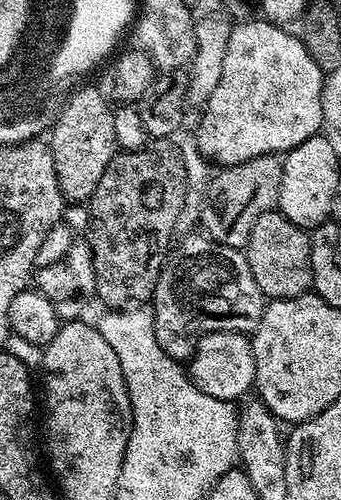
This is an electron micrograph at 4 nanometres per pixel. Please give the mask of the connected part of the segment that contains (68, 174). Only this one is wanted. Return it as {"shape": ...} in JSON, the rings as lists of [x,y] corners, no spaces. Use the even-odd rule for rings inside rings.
{"shape":[[[94,86],[75,87],[61,103],[61,110],[55,115],[48,137],[57,168],[57,183],[60,184],[65,201],[89,201],[105,168],[114,158],[118,147],[115,138],[114,110],[103,94]]]}

